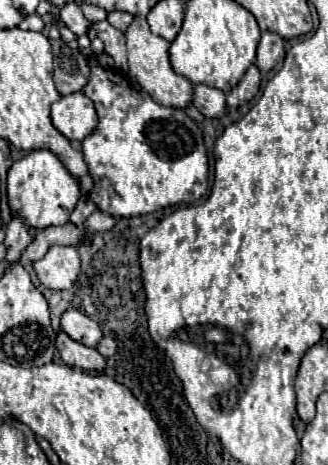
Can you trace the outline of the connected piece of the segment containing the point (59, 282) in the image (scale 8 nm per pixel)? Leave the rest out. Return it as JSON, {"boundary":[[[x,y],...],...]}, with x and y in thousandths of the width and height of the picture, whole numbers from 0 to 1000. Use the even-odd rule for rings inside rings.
{"boundary":[[[159,529],[146,546],[104,568],[116,602],[159,624],[207,624],[244,585],[244,555],[220,529]]]}

